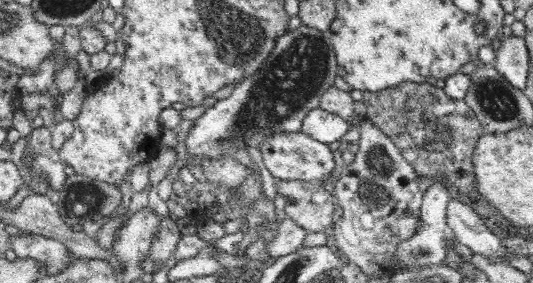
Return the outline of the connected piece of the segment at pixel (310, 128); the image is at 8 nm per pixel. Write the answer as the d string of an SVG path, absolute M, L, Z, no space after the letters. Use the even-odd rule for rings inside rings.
M318 107L307 112L299 131L317 142L333 146L335 142L343 140L348 126L341 117Z

